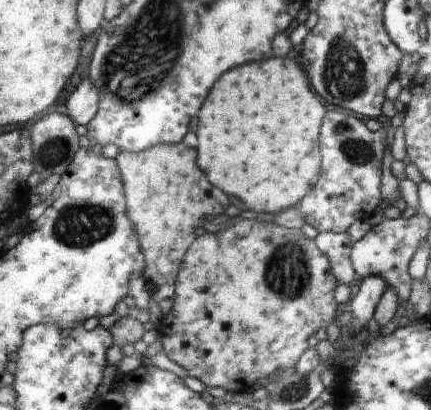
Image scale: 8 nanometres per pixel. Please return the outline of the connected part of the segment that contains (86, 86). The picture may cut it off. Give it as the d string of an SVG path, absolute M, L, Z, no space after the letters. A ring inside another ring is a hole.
M82 79L65 101L66 114L78 127L87 125L98 110L99 93L89 79Z

